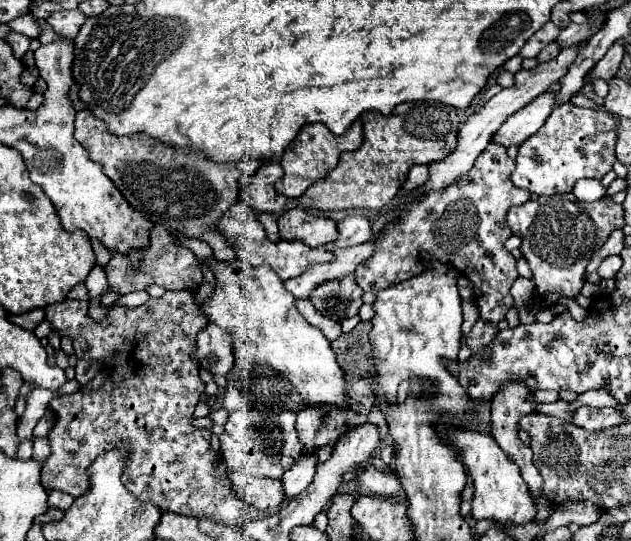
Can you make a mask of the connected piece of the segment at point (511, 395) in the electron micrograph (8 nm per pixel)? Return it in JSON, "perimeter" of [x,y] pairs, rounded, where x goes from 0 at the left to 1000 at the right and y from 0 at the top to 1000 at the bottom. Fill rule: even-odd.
{"perimeter":[[[803,706],[803,713],[794,717],[791,728],[784,728],[781,743],[778,743],[778,791],[781,791],[781,810],[784,817],[791,821],[791,828],[826,865],[826,880],[829,887],[838,895],[838,906],[842,906],[842,917],[848,924],[848,935],[851,935],[851,954],[848,954],[848,965],[864,965],[870,954],[873,954],[873,928],[857,921],[854,917],[854,906],[861,898],[861,884],[854,876],[854,869],[845,861],[845,850],[842,850],[842,828],[832,824],[826,813],[823,813],[823,773],[842,765],[848,754],[848,743],[842,739],[842,721],[829,710],[829,706]]]}

